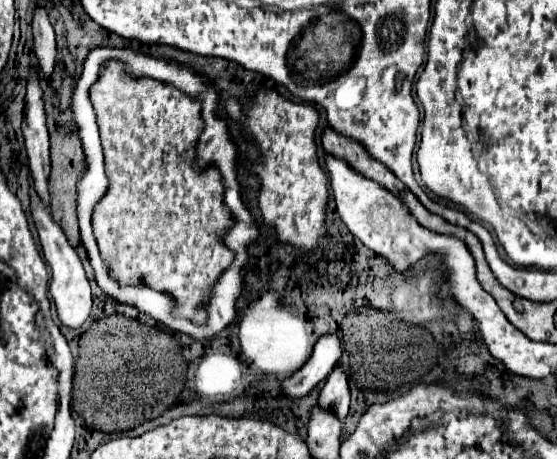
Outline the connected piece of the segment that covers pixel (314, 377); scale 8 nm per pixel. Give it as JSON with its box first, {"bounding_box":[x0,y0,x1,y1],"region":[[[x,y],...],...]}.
{"bounding_box":[282,335,342,401],"region":[[[324,335],[314,347],[312,359],[294,375],[282,381],[282,393],[290,401],[298,401],[306,397],[322,379],[330,375],[330,371],[336,367],[338,359],[342,355],[340,341],[336,335]]]}

